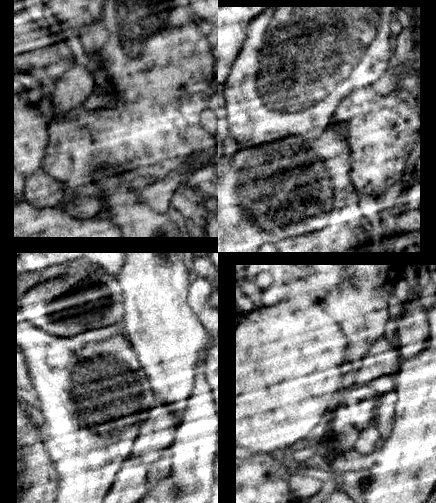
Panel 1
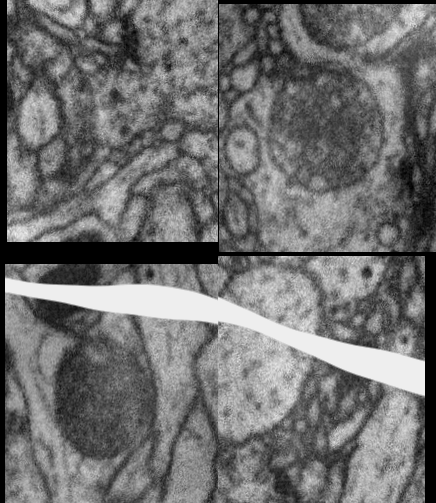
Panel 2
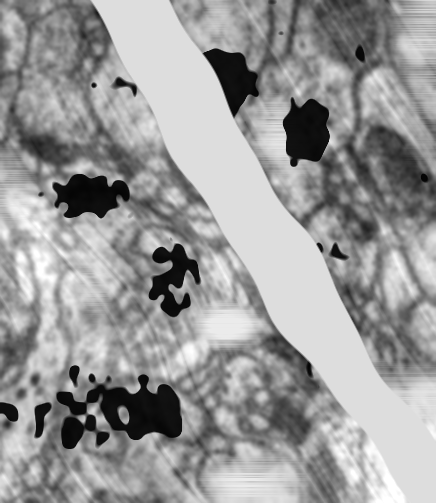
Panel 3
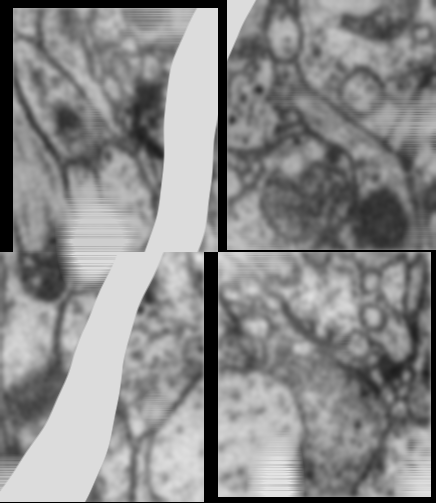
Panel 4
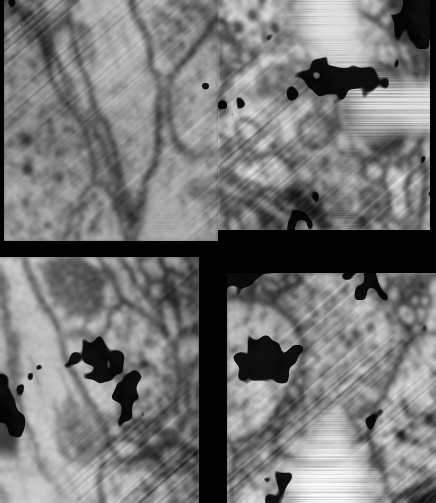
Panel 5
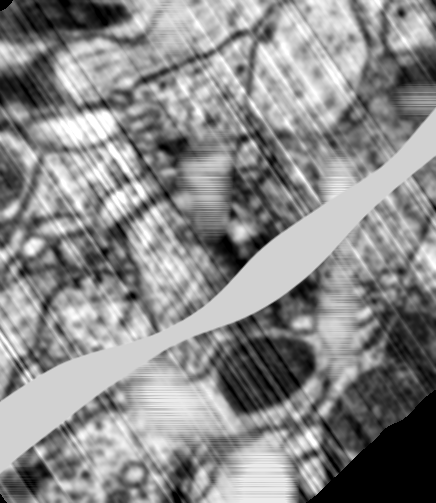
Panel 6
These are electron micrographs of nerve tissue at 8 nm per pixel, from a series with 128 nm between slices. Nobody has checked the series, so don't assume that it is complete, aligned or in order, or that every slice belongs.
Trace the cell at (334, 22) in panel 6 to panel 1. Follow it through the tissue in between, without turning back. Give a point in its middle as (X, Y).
(272, 380)

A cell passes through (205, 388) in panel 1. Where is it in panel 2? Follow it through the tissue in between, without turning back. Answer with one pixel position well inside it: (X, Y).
(190, 486)

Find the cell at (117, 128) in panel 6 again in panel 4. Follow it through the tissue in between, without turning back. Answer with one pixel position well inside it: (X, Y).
(84, 192)

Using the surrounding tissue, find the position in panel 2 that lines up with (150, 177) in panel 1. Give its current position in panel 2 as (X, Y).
(169, 127)

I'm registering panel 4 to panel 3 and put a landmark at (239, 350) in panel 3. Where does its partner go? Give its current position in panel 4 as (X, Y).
(231, 152)

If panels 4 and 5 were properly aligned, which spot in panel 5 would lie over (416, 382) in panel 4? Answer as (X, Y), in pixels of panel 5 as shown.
(434, 309)

